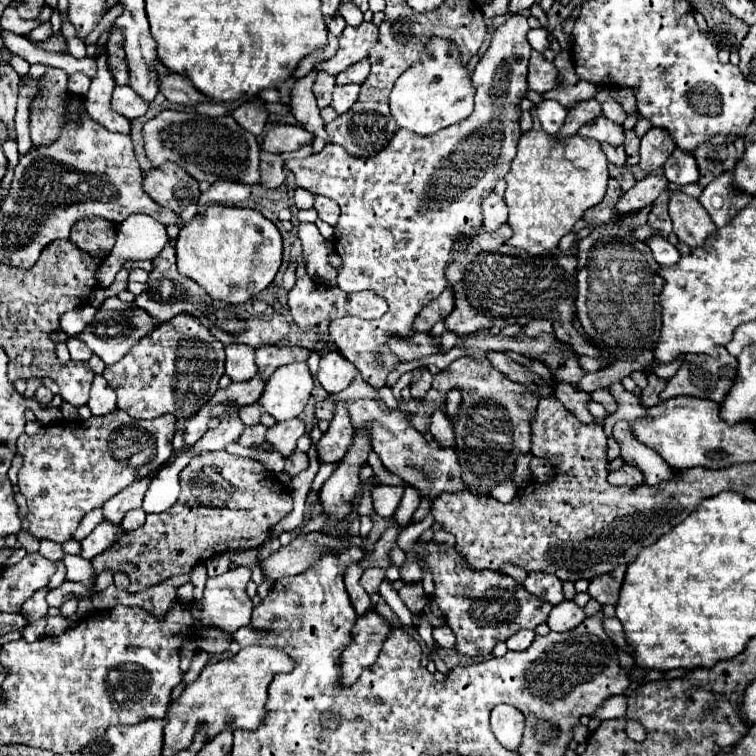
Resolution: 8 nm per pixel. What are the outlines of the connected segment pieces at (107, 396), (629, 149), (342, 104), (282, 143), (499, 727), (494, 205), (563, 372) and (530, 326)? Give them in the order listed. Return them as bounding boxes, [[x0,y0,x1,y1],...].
[[88,375,116,417],[624,131,640,167],[332,85,360,113],[262,125,314,153],[492,705,524,749],[482,193,508,233],[554,357,586,385],[522,319,554,339]]

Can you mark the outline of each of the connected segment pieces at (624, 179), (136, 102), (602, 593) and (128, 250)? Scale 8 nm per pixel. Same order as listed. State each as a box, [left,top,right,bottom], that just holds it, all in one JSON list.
[[608,165,636,191],[112,85,150,119],[588,565,626,605],[98,215,168,287]]

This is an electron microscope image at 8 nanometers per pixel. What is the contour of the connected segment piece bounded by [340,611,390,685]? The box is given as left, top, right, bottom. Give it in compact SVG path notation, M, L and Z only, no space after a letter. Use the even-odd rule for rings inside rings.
M376 611L358 617L350 633L352 643L342 651L340 657L342 685L352 685L362 673L362 669L374 665L382 649L382 641L388 637L388 633L390 633L390 625Z

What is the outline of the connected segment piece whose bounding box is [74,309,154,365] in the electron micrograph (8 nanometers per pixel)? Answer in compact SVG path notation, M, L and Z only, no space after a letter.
M144 309L134 311L96 311L92 323L76 339L84 341L94 355L98 355L106 365L122 359L124 353L136 339L140 339L140 331L152 331L150 317Z

